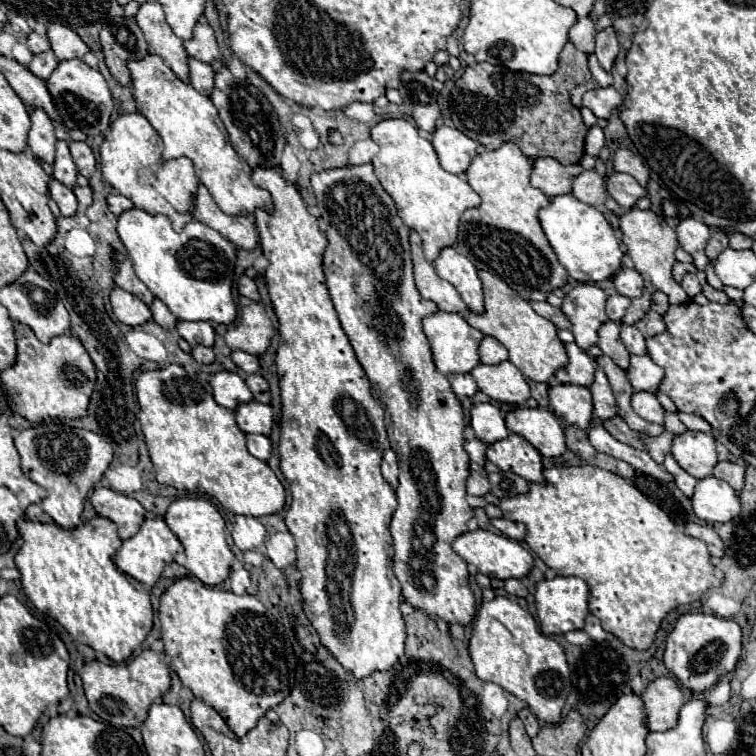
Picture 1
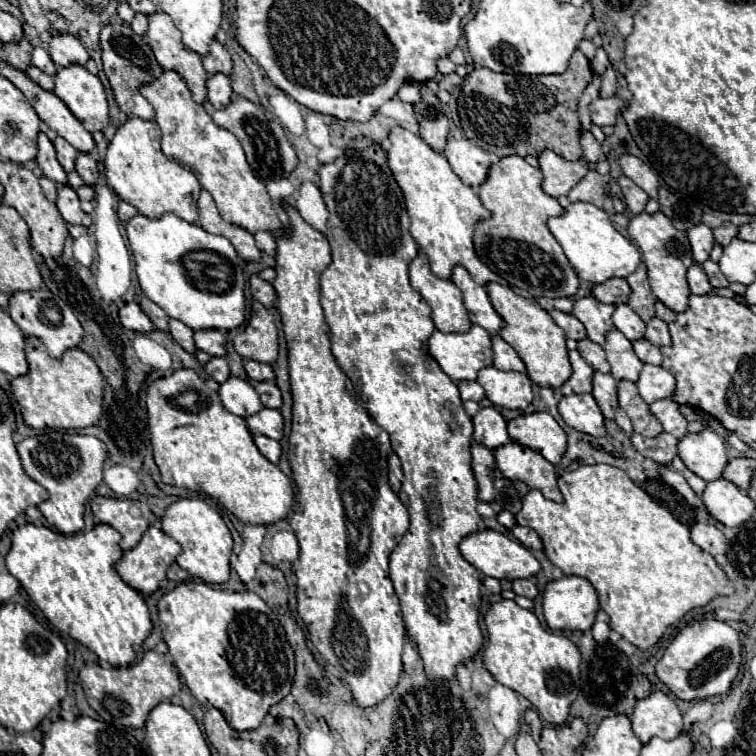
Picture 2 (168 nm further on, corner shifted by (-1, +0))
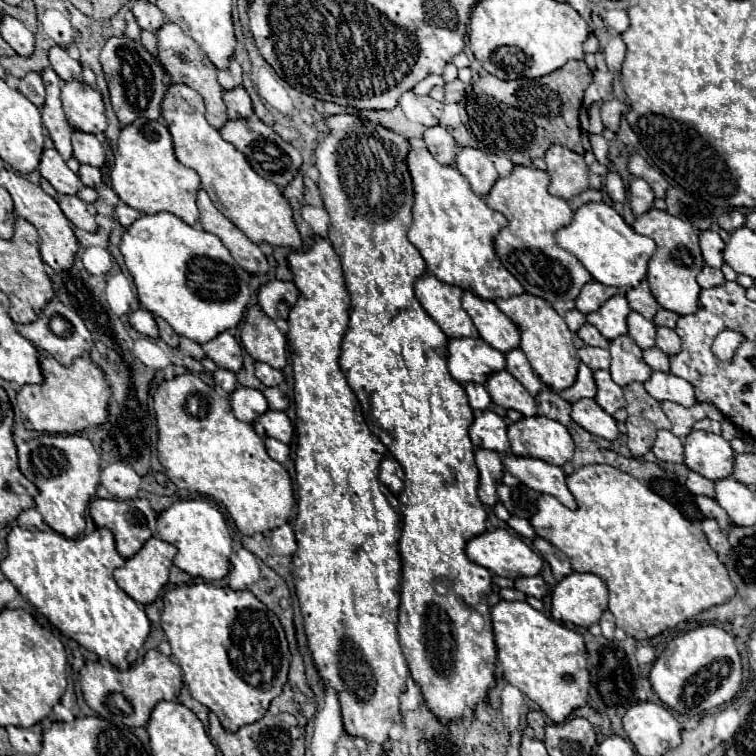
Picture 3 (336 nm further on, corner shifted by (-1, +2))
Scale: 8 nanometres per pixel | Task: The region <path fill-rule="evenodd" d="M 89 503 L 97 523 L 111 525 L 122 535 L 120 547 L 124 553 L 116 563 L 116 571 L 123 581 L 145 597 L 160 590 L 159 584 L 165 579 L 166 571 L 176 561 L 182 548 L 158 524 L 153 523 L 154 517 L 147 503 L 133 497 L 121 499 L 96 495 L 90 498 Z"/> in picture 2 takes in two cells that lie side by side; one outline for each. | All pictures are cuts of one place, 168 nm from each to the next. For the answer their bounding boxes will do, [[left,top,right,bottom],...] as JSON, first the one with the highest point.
[[89,495,154,550],[116,523,181,597]]

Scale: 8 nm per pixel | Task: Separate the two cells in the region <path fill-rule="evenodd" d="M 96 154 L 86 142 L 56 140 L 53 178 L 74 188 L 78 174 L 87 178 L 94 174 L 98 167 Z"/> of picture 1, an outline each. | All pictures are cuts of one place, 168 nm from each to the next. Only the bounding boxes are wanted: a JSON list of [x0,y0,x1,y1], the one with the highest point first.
[[53,140,78,188],[69,141,98,178]]

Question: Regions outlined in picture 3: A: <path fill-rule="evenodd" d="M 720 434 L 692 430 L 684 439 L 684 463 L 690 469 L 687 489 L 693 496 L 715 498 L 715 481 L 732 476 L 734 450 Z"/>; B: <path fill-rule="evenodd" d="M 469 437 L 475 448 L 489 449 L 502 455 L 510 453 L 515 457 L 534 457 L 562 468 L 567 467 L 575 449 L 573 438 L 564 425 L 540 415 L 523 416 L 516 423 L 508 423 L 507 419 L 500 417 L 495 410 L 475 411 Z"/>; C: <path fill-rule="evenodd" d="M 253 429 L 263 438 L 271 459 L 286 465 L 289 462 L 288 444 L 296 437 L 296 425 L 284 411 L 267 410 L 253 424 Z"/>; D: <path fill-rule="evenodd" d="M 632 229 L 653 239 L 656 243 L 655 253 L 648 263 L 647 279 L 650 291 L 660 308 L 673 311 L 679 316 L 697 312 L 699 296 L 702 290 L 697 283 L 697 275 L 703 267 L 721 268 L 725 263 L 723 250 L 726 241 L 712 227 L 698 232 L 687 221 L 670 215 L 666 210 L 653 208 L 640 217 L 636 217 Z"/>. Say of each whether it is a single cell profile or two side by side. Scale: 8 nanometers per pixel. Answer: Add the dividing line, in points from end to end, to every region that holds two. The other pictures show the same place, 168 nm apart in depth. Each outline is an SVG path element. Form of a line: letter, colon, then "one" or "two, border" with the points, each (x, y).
A: two, border (690, 471), (698, 472), (714, 481)
B: two, border (508, 423), (507, 438), (509, 452)
C: two, border (263, 439), (272, 437), (287, 444)
D: two, border (699, 232), (697, 236), (700, 253), (706, 265)

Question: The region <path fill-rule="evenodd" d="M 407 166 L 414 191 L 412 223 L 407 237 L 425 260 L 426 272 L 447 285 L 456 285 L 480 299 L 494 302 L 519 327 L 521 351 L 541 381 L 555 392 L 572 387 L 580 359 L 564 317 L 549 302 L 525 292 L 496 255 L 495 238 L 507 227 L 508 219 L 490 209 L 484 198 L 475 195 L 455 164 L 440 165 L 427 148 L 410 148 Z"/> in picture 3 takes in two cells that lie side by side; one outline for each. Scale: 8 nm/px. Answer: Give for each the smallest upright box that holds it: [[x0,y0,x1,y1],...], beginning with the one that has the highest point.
[[407,148,525,301],[494,292,580,392]]

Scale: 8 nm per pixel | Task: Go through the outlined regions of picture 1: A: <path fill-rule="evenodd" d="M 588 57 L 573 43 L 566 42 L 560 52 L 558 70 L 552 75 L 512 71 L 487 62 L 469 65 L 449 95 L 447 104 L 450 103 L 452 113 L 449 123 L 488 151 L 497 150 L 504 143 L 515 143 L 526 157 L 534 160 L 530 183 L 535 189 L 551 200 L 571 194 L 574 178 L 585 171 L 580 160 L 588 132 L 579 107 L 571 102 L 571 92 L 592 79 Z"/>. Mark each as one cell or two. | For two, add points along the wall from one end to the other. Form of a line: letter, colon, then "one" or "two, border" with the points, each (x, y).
A: two, border (534, 160), (540, 156), (549, 155), (563, 164), (579, 164)

